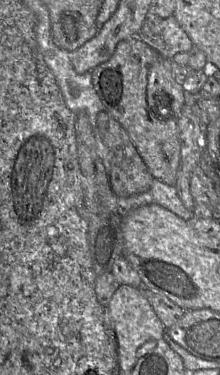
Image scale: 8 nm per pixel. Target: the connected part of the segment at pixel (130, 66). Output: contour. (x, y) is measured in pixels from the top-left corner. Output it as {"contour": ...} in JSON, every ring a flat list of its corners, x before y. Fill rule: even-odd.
{"contour":[[131,37,120,41,111,58,91,71,91,77,104,111,111,114,127,132,150,174,170,186,176,186,181,164,177,118,171,116,171,110,170,117,158,118,147,103,148,73,158,59,164,59,164,65,170,68,175,80,181,84,193,72,188,65,181,66,172,59,162,58,138,37]]}

